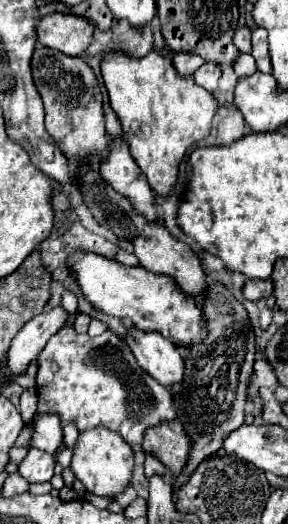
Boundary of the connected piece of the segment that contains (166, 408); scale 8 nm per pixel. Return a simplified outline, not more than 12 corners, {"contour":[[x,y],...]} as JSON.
{"contour":[[62,325],[38,413],[128,445],[174,421],[172,391],[114,331]]}

